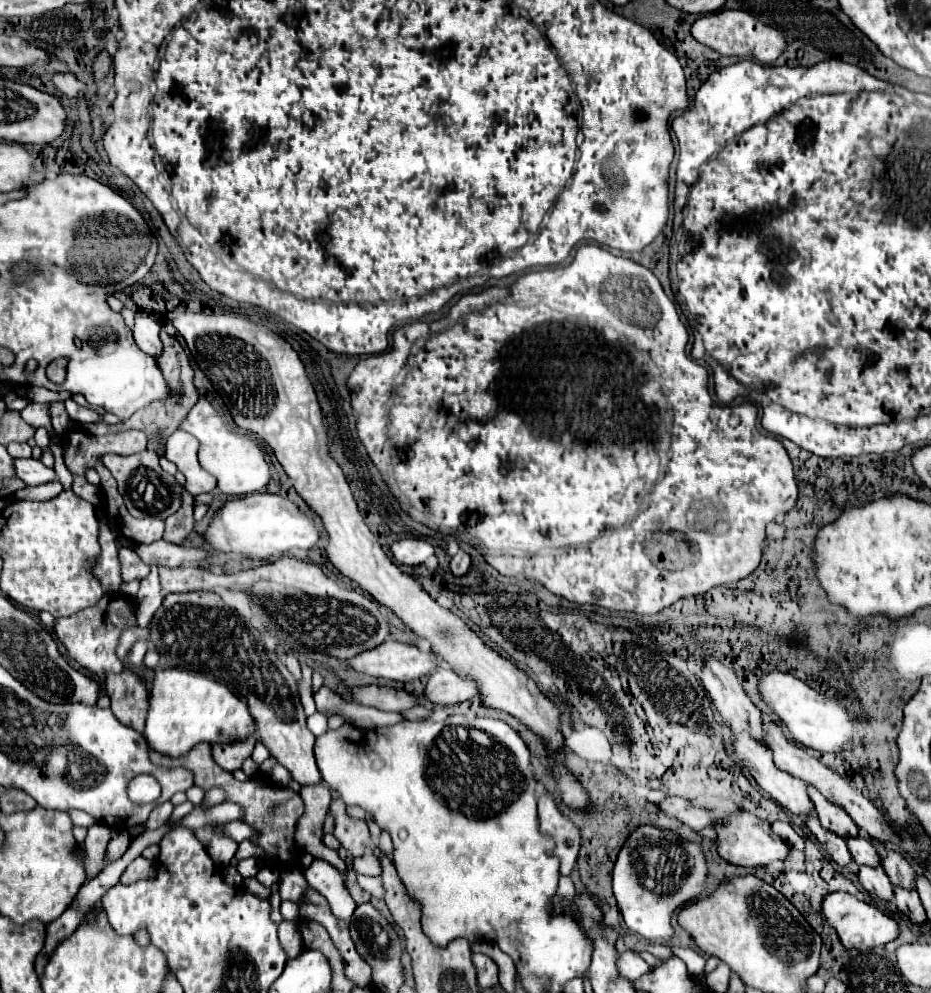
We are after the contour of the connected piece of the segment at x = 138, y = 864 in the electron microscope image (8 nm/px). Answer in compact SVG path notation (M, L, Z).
M137 857L129 863L129 867L125 869L125 873L121 875L121 883L135 883L137 879L153 879L155 875L155 863L145 859L145 857Z

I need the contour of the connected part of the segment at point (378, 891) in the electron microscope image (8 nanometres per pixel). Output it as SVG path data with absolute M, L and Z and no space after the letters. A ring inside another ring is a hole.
M359 875L359 885L369 891L373 897L377 899L383 899L385 897L385 887L381 883L381 877L365 877L365 875Z

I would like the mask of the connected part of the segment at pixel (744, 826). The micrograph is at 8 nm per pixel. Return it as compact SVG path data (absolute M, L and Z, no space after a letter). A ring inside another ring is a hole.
M737 809L725 819L715 821L713 827L717 831L717 841L715 841L717 853L727 863L743 865L743 867L763 867L773 861L785 861L789 855L789 847L785 845L785 841L779 835L775 835L767 823L759 823L757 817L745 809Z

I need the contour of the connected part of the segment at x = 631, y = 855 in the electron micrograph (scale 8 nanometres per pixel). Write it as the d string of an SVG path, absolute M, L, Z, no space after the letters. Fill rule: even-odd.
M651 825L639 827L629 835L613 869L613 893L623 913L629 931L645 939L673 937L671 917L687 901L699 899L705 893L707 865L697 843L677 837L673 831Z

